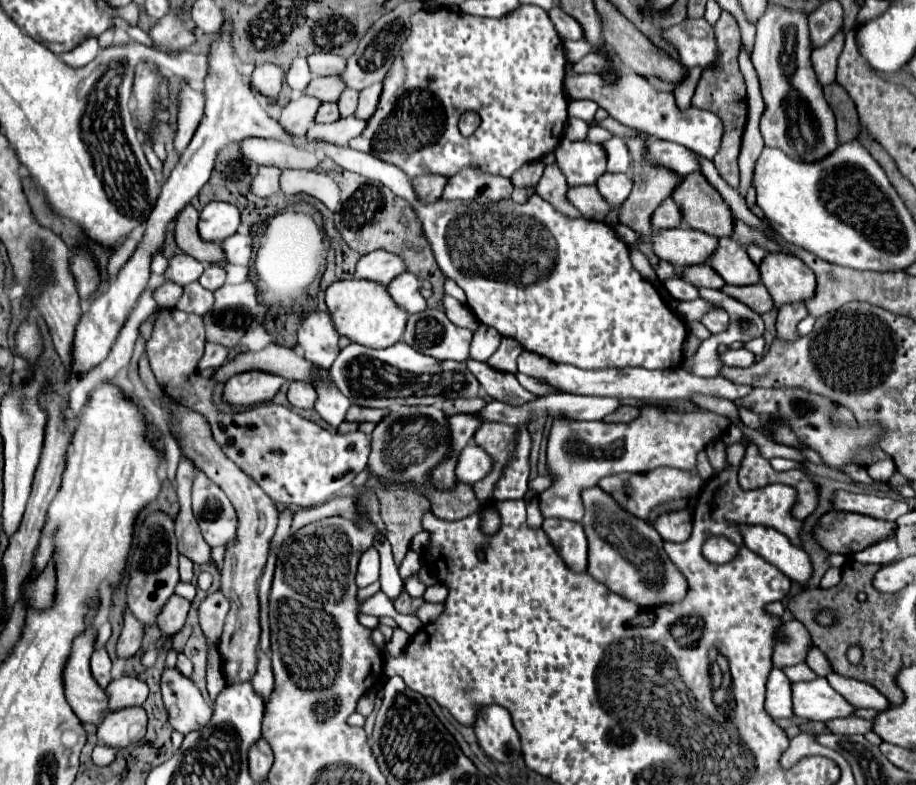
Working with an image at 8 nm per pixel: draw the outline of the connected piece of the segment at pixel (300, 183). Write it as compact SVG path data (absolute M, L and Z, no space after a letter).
M286 169L280 177L280 187L286 195L308 193L308 195L320 199L330 211L334 211L336 205L340 203L340 189L326 173Z

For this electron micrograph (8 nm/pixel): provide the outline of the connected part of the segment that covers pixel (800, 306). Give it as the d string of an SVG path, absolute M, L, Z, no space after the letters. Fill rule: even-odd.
M788 303L788 305L782 305L778 309L778 321L776 321L778 337L782 337L786 341L794 341L798 337L796 325L806 315L808 315L808 311L806 311L806 305L804 303Z

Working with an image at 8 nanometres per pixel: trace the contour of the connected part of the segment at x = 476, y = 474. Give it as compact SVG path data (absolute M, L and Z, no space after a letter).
M468 445L460 453L456 475L460 481L476 483L492 471L492 457L478 445Z

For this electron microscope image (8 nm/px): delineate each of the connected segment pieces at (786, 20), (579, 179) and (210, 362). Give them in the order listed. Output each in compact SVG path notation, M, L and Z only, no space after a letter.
M768 5L756 29L758 33L752 63L760 79L760 91L766 105L760 119L764 145L776 147L788 157L804 163L814 163L828 157L840 143L834 113L824 99L822 85L810 61L812 47L808 37L808 19L802 17L802 13L788 13L788 9Z
M562 139L554 153L560 171L568 181L568 187L594 185L598 177L606 171L606 153L602 145L590 141L574 143Z
M206 343L206 351L204 351L204 357L202 361L198 363L198 369L208 369L208 367L222 367L226 363L230 355L230 349L220 345L220 343Z

